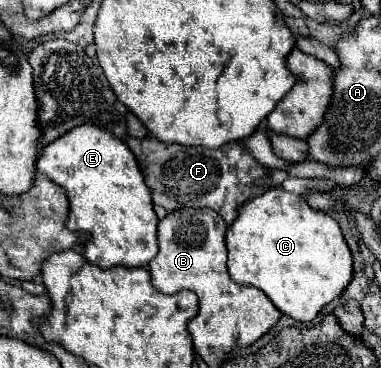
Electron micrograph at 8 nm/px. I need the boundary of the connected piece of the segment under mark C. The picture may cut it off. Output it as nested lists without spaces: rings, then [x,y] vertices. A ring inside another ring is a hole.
[[[271,188],[239,208],[237,220],[227,228],[227,252],[227,270],[233,282],[263,290],[281,314],[297,322],[311,322],[325,304],[345,290],[353,274],[353,258],[337,220],[331,214],[309,208],[299,194],[285,192],[283,188]]]

